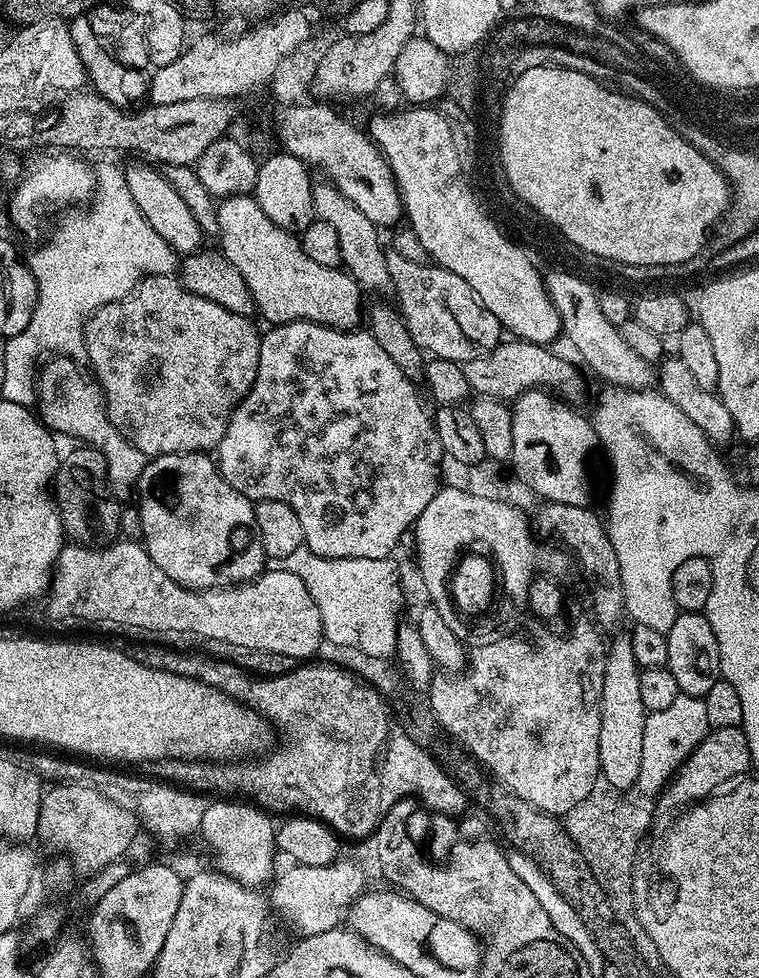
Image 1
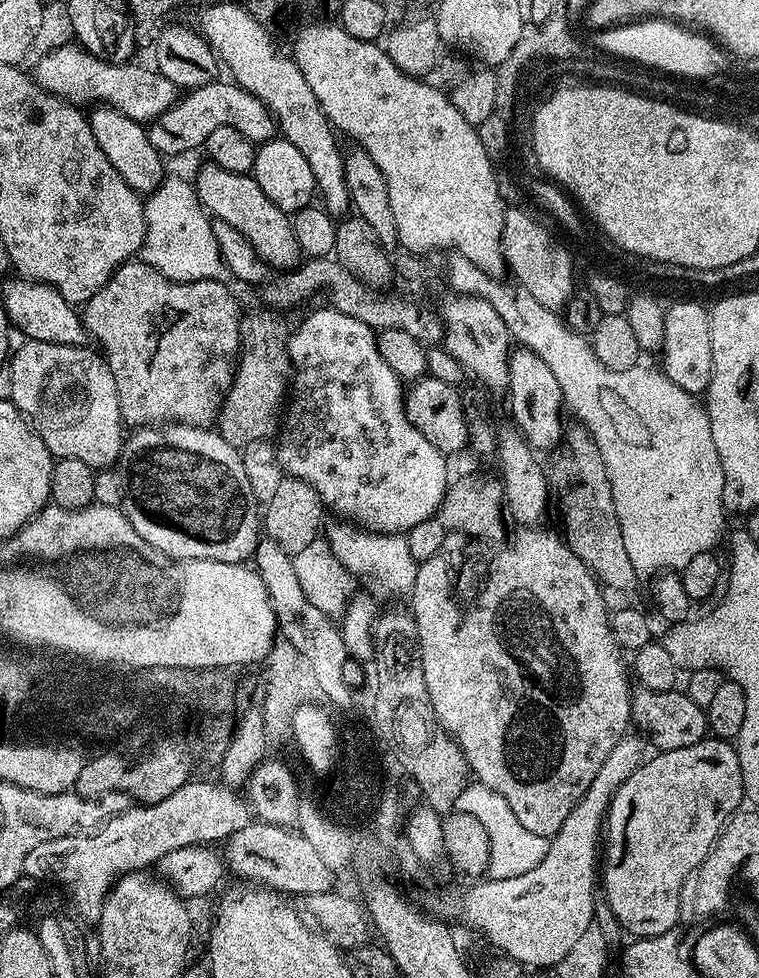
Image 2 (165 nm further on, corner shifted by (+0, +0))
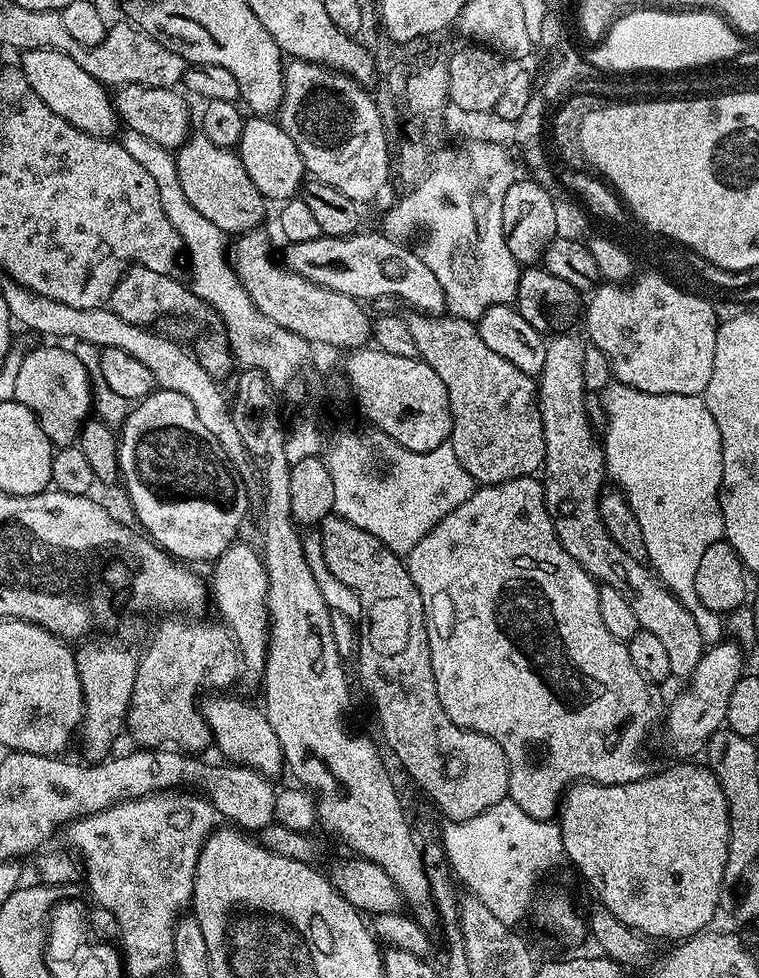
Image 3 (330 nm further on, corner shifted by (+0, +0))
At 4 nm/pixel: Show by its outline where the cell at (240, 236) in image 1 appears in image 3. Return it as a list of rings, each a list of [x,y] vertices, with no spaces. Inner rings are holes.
[[[201,134],[189,135],[188,139],[175,153],[178,166],[178,182],[182,182],[182,191],[198,214],[210,218],[225,234],[243,234],[261,227],[264,220],[264,196],[250,182],[246,166],[242,166],[239,155],[233,149],[216,146],[209,138]]]

